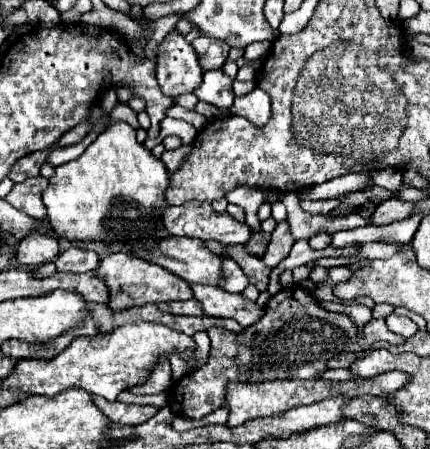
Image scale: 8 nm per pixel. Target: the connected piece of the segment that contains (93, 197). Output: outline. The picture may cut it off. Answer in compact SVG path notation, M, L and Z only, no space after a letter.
M126 122L110 124L86 150L80 158L70 160L56 168L54 176L48 180L48 188L44 190L44 206L48 210L48 224L56 230L58 238L80 240L80 242L102 242L106 246L122 244L132 250L152 248L154 240L160 238L164 226L160 218L152 216L152 210L166 208L166 188L170 184L168 170L160 158L152 156L142 144L136 142L136 130Z

